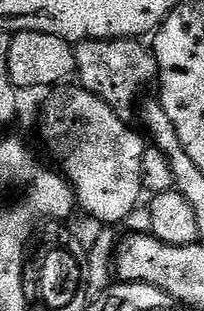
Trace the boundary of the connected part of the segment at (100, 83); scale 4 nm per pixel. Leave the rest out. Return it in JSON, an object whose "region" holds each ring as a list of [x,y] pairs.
{"region":[[[126,39],[124,41],[83,41],[74,48],[73,54],[77,64],[75,77],[81,88],[91,91],[91,95],[99,95],[99,99],[103,99],[103,103],[107,103],[107,107],[111,107],[116,113],[122,115],[129,115],[133,108],[134,112],[142,100],[141,92],[148,85],[152,86],[157,80],[157,60],[153,57],[152,48],[137,39]]]}

